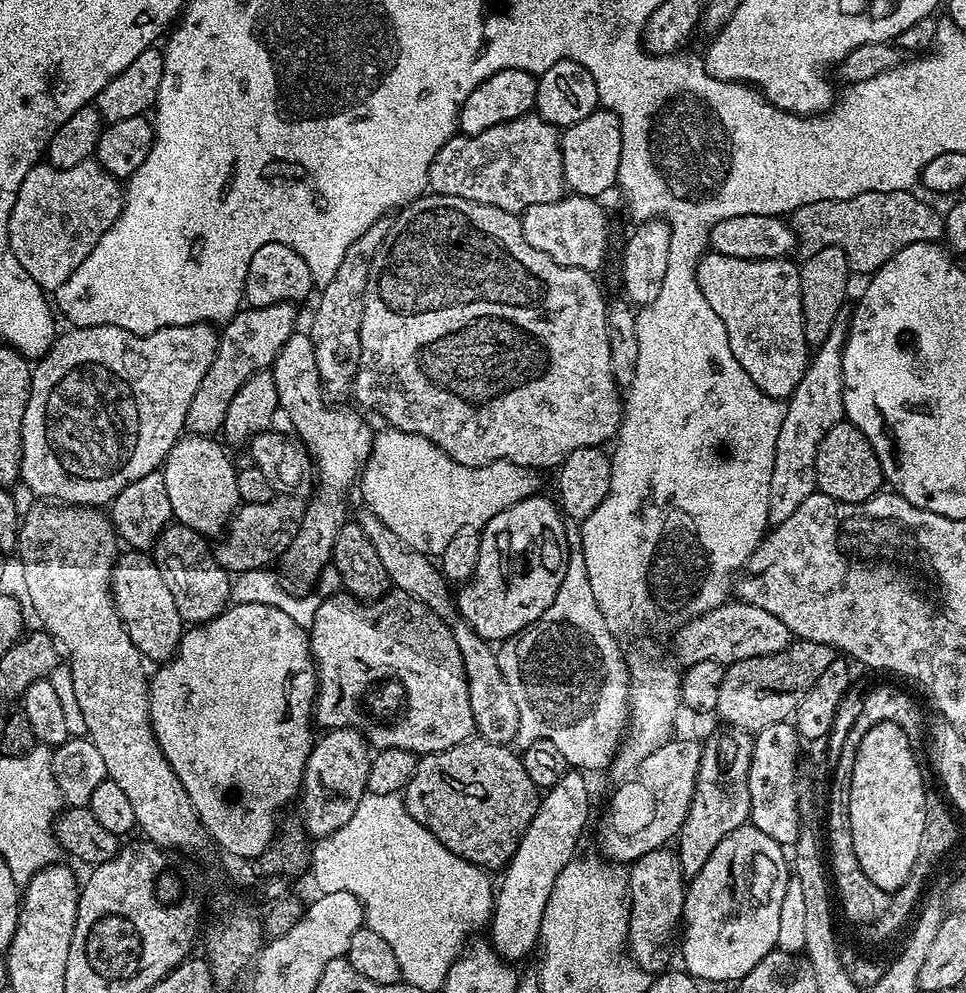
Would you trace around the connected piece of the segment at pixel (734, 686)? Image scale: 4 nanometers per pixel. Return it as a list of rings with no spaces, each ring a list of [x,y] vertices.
[[[796,638],[781,652],[727,665],[718,686],[715,715],[721,716],[729,729],[749,734],[766,730],[766,726],[774,726],[774,722],[788,720],[795,713],[802,694],[806,694],[806,690],[818,682],[832,659],[834,649],[829,644]]]

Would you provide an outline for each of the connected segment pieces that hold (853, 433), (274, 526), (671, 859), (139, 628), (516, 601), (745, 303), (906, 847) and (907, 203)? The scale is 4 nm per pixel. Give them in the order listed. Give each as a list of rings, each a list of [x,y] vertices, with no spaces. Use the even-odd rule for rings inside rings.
[[[847,422],[835,424],[818,446],[817,489],[835,500],[857,504],[875,496],[885,484],[884,471],[878,462],[878,454],[874,454],[874,446],[870,446],[866,434],[862,434],[858,426]]]
[[[277,494],[273,495],[270,502],[241,503],[226,529],[226,535],[219,541],[221,544],[215,545],[216,560],[230,574],[271,565],[271,560],[279,561],[290,546],[290,542],[294,542],[294,534],[298,534],[304,509],[305,505],[299,499]]]
[[[667,847],[655,848],[653,852],[647,852],[639,856],[627,869],[628,877],[628,942],[627,951],[630,959],[635,964],[652,974],[659,974],[669,967],[674,960],[674,941],[678,936],[678,925],[684,914],[684,893],[686,891],[686,877],[680,869],[680,858],[675,851],[667,852]]]
[[[128,550],[125,553],[125,556],[123,553],[117,559],[116,568],[112,571],[112,597],[116,603],[116,609],[141,657],[148,662],[151,660],[167,662],[180,649],[180,639],[184,637],[186,625],[178,614],[178,606],[174,606],[174,594],[170,594],[170,589],[166,586],[155,559],[140,550]]]
[[[537,494],[528,496],[524,500],[518,501],[514,506],[502,510],[502,514],[494,514],[494,518],[490,518],[490,522],[484,525],[480,532],[478,566],[476,567],[476,573],[472,576],[470,583],[467,585],[467,588],[469,587],[468,593],[466,593],[465,596],[457,595],[455,597],[459,615],[480,637],[483,638],[483,640],[489,642],[511,640],[519,636],[525,628],[529,628],[535,620],[542,618],[542,614],[546,614],[550,602],[554,602],[554,594],[558,594],[558,586],[562,586],[562,578],[568,573],[568,531],[564,528],[564,522],[565,517],[562,515],[557,501],[555,499],[547,500],[547,498],[544,497],[544,494]]]
[[[708,250],[705,251],[702,259],[696,261],[696,281],[702,290],[702,298],[706,298],[706,302],[710,302],[710,307],[714,309],[714,314],[718,314],[718,318],[722,318],[722,326],[726,326],[726,334],[730,338],[730,350],[734,354],[734,358],[738,358],[738,366],[742,366],[742,370],[746,370],[746,374],[750,374],[750,378],[756,383],[758,390],[762,390],[766,395],[772,396],[779,401],[791,396],[793,390],[798,386],[798,382],[802,382],[810,359],[810,345],[806,342],[806,330],[804,329],[804,319],[802,318],[802,286],[800,285],[800,269],[797,261],[792,261],[792,258],[781,258],[778,260],[730,258],[726,254],[718,254]]]
[[[878,722],[864,729],[850,778],[850,830],[854,854],[866,878],[886,892],[894,892],[907,882],[920,851],[922,826],[926,826],[924,803],[929,793],[924,789],[924,776],[916,765],[916,752],[908,739],[910,736],[906,729],[894,722]]]
[[[894,190],[893,192],[867,192],[866,194],[858,194],[854,198],[850,198],[849,200],[818,200],[815,199],[808,203],[806,206],[802,206],[801,208],[795,209],[791,213],[790,216],[790,227],[794,233],[795,243],[798,245],[798,248],[801,248],[801,253],[811,254],[813,252],[817,252],[818,250],[822,250],[823,248],[840,248],[848,259],[849,269],[853,273],[856,272],[865,272],[865,274],[871,274],[876,271],[876,269],[881,268],[884,263],[886,263],[889,258],[894,255],[898,250],[902,250],[906,246],[910,246],[911,244],[931,244],[933,242],[940,242],[945,239],[946,236],[946,220],[943,215],[940,216],[935,212],[934,209],[931,208],[930,205],[927,204],[924,200],[919,200],[916,197],[917,193],[915,191],[909,190],[907,192],[903,192],[902,190]]]

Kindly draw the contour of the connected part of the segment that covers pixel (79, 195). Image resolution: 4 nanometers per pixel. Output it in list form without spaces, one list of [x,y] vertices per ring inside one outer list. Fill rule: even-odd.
[[[95,159],[83,160],[78,166],[70,166],[70,170],[54,168],[47,162],[36,164],[22,178],[22,186],[14,198],[14,210],[10,210],[8,223],[8,237],[10,250],[14,250],[14,258],[22,262],[22,270],[38,282],[38,286],[45,290],[61,288],[74,270],[82,266],[82,262],[94,250],[98,238],[106,234],[114,221],[120,217],[124,208],[124,188],[121,181],[111,176]]]

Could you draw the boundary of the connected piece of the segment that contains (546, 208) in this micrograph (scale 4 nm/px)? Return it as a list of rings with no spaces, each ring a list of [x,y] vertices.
[[[568,194],[554,202],[530,206],[520,216],[522,234],[526,234],[526,242],[530,242],[534,250],[542,250],[554,262],[599,273],[608,244],[608,220],[600,203],[590,196]]]

